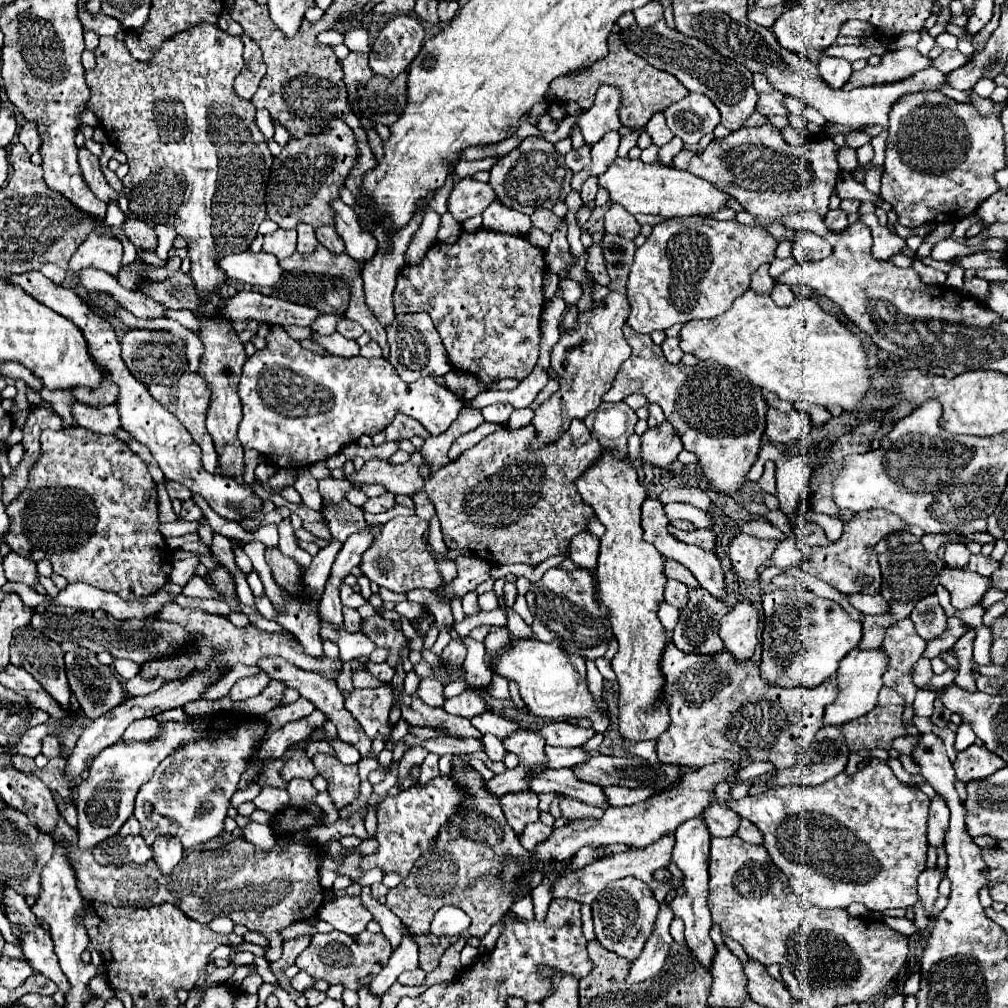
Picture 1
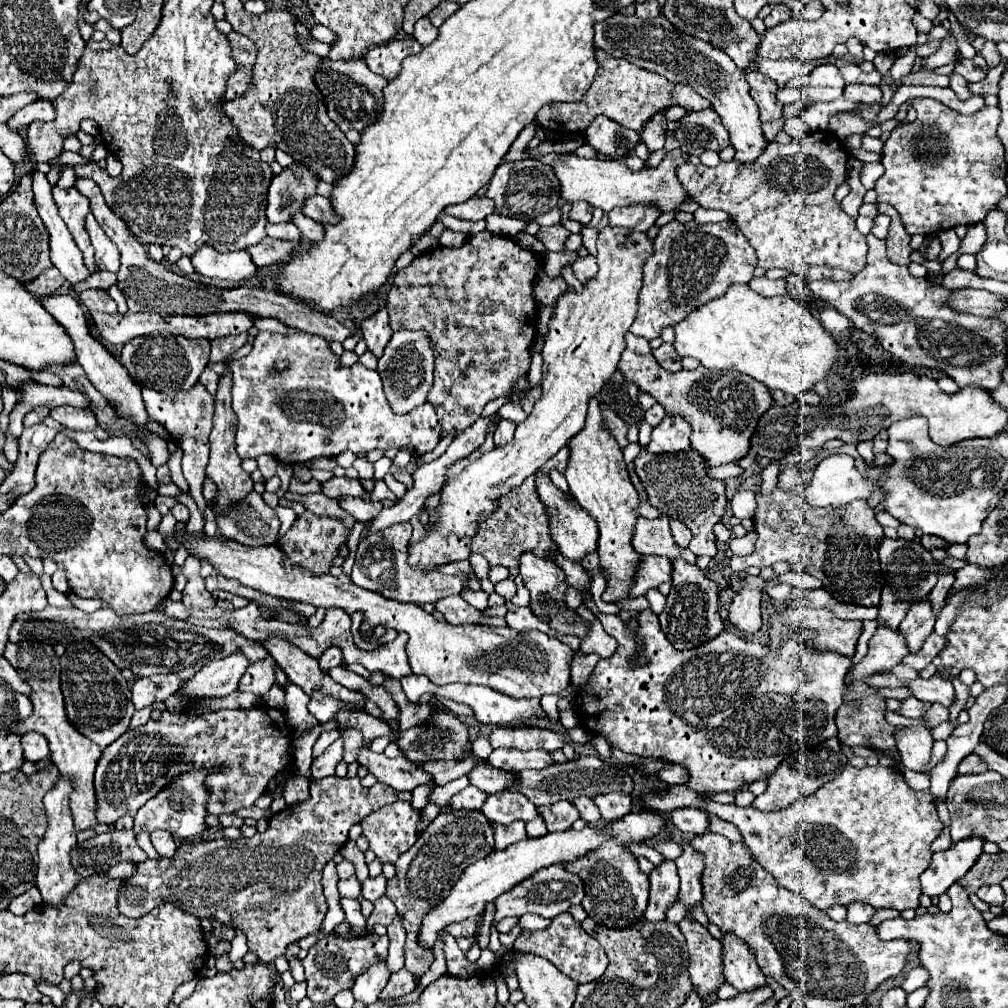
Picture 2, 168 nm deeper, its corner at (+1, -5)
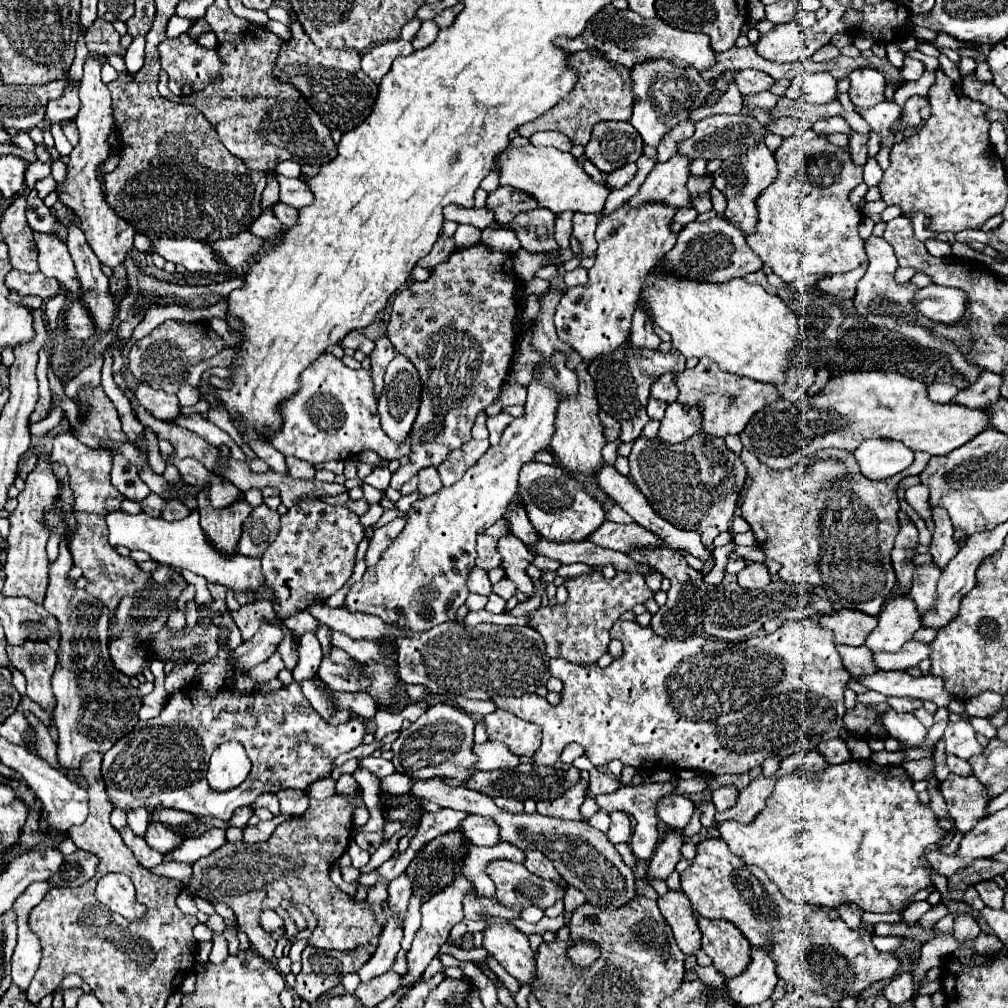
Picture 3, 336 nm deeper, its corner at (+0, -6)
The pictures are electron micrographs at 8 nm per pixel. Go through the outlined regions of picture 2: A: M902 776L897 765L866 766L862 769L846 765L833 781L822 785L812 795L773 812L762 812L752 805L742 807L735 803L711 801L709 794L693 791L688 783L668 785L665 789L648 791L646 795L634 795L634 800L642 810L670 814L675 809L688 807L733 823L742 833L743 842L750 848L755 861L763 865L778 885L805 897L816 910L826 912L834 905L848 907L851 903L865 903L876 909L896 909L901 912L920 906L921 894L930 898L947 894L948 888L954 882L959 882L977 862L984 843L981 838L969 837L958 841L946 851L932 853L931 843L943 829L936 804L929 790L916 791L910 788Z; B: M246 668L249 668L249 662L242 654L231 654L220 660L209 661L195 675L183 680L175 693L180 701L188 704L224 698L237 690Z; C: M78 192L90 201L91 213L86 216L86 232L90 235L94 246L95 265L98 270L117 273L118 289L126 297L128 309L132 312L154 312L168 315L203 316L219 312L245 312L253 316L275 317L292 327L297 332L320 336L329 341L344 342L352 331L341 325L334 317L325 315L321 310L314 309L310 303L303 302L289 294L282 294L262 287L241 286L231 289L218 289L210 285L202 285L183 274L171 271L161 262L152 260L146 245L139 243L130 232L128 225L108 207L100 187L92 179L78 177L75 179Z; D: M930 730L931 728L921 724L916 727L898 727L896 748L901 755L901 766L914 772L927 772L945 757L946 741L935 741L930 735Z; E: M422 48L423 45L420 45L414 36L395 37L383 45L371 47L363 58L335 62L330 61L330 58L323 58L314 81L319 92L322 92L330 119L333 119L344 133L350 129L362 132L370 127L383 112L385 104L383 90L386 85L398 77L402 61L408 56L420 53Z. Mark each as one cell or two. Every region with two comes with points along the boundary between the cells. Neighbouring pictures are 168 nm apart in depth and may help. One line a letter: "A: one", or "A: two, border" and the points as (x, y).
A: two, border (933, 853), (929, 864), (918, 877), (922, 893)
B: one
C: two, border (91, 212), (103, 232), (115, 244), (118, 250), (120, 263), (117, 272)
D: two, border (935, 741), (931, 748), (929, 763), (925, 767), (928, 770)
E: two, border (363, 57), (365, 64), (371, 70), (389, 81)

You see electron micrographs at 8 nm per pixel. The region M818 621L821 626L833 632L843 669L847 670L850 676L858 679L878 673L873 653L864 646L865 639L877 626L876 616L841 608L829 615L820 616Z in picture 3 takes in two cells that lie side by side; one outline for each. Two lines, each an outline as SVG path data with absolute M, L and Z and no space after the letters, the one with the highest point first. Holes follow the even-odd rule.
M848 608L822 615L818 621L821 626L833 632L836 645L851 647L863 646L865 639L878 623L876 616Z
M836 645L836 649L841 657L843 669L847 670L854 679L878 673L878 667L874 665L873 653L867 646Z

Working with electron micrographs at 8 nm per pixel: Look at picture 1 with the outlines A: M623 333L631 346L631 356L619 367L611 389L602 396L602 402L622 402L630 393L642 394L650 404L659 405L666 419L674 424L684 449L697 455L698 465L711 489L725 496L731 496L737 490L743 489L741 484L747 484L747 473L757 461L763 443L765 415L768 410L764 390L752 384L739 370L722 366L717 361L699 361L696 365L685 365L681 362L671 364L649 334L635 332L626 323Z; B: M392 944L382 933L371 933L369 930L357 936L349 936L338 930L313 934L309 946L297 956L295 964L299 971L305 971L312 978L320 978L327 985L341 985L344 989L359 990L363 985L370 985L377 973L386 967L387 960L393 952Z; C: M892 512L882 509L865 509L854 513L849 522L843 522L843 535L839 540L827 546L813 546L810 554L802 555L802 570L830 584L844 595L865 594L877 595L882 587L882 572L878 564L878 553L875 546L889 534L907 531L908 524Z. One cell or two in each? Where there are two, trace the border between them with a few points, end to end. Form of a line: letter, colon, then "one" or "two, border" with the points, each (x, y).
A: one
B: one
C: one

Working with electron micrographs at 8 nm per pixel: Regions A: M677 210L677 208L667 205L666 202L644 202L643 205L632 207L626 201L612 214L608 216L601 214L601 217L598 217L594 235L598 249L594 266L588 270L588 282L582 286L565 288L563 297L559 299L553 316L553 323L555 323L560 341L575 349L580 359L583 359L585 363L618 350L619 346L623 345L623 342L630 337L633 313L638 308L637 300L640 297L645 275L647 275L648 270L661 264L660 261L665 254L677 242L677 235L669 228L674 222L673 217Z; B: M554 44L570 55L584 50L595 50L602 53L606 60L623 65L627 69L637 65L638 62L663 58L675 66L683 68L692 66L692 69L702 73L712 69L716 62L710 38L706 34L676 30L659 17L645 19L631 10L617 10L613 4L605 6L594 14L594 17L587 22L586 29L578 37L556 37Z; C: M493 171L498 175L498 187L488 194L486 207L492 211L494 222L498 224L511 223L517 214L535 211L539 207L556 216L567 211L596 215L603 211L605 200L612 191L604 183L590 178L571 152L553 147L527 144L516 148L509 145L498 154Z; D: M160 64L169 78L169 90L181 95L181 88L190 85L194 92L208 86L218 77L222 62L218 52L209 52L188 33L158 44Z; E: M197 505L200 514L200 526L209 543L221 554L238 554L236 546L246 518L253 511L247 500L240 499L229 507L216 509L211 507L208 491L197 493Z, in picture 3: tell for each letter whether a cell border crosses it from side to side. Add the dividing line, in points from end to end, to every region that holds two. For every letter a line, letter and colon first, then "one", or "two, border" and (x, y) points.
A: one
B: one
C: two, border (498, 187), (508, 185), (519, 189), (532, 197), (540, 206)
D: one
E: one

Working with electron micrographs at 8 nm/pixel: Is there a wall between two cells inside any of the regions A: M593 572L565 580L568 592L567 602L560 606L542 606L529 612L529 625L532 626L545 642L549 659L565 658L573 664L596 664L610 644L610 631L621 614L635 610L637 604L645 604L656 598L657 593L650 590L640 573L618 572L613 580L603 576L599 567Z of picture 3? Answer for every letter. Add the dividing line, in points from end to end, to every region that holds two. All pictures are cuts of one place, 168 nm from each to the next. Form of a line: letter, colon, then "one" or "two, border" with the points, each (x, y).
A: one

